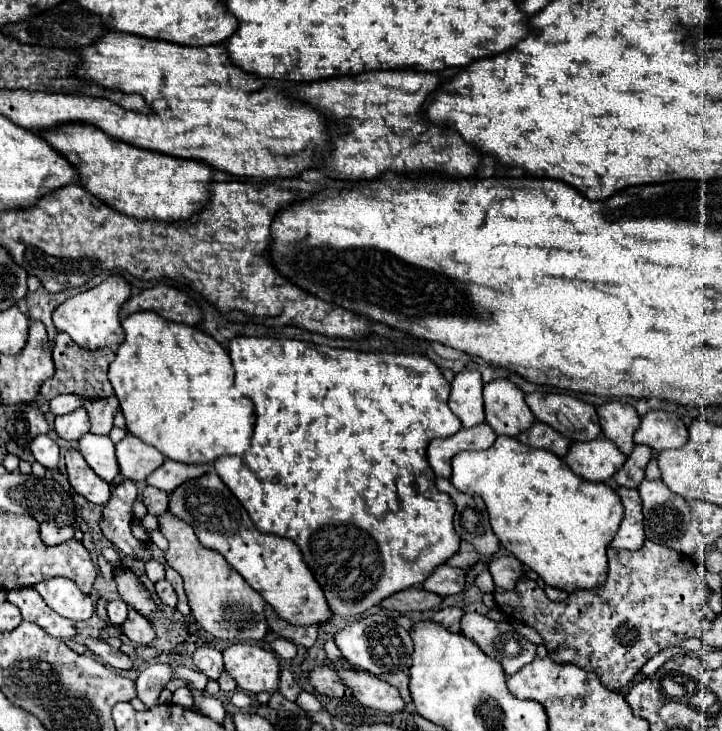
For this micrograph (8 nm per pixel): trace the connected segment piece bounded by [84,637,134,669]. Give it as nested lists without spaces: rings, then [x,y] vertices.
[[[86,637],[86,639],[84,639],[84,645],[86,645],[94,655],[98,655],[102,663],[106,663],[106,665],[110,665],[110,667],[116,667],[116,669],[132,669],[132,665],[134,665],[128,655],[124,655],[122,651],[110,647],[110,645],[108,645],[106,641],[102,641],[102,639]]]

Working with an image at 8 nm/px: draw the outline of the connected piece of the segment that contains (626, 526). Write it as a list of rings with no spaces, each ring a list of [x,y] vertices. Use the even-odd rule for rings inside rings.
[[[614,487],[622,505],[624,505],[624,519],[620,529],[616,531],[610,547],[614,549],[640,549],[644,543],[644,529],[642,529],[642,505],[640,495],[636,489],[628,487]]]

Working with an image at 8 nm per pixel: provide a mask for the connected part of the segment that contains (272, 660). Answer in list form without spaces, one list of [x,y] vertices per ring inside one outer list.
[[[230,645],[222,651],[226,671],[236,679],[238,687],[250,695],[260,691],[276,691],[280,667],[274,653],[256,645]]]

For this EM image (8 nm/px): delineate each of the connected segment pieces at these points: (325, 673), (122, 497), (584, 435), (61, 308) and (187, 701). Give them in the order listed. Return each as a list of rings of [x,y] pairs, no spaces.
[[[316,667],[310,673],[310,683],[316,687],[318,693],[328,695],[328,697],[336,697],[336,699],[344,697],[348,691],[348,687],[342,683],[338,673],[330,667]]]
[[[122,481],[112,491],[112,497],[102,511],[100,529],[112,541],[112,545],[116,549],[146,563],[152,559],[152,553],[150,553],[148,545],[138,541],[130,531],[134,501],[136,501],[136,485],[132,481]]]
[[[528,393],[526,403],[534,417],[570,441],[592,441],[600,435],[594,405],[564,393]]]
[[[112,275],[108,279],[104,279],[98,287],[92,287],[84,293],[78,293],[70,299],[66,299],[64,303],[60,303],[54,313],[52,313],[52,321],[56,325],[58,331],[68,333],[72,341],[76,341],[76,345],[80,345],[82,349],[112,349],[116,351],[118,345],[124,341],[124,331],[120,327],[120,319],[118,319],[118,311],[120,305],[130,297],[130,285],[118,277]]]
[[[178,687],[176,691],[174,691],[174,695],[172,695],[172,703],[176,703],[176,705],[182,705],[182,707],[192,707],[192,689],[190,687]]]

